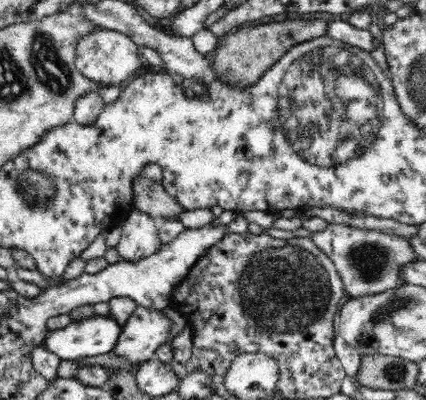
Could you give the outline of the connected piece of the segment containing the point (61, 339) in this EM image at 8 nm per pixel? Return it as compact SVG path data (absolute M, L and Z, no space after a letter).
M96 315L94 318L74 321L64 329L49 331L42 344L61 361L75 361L112 352L122 330L112 315Z

